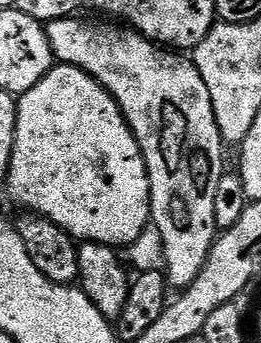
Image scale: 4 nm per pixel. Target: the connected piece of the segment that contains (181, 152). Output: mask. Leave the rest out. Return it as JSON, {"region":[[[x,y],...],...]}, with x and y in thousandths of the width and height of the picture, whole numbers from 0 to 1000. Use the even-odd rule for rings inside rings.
{"region":[[[337,47],[226,52],[180,67],[184,114],[218,184],[249,192],[295,192],[360,233],[375,233],[418,268],[471,327],[490,370],[513,385],[544,431],[544,455],[567,481],[567,510],[582,539],[582,644],[579,656],[621,676],[636,723],[636,808],[663,848],[701,851],[743,828],[751,808],[812,732],[812,711],[835,691],[828,633],[820,630],[820,569],[835,563],[835,525],[866,504],[858,434],[866,417],[820,338],[805,292],[805,265],[789,259],[789,233],[736,184],[732,166],[579,122],[548,99],[475,70],[429,58],[349,64]]]}

